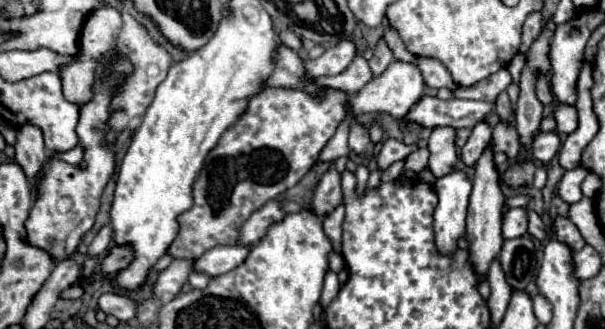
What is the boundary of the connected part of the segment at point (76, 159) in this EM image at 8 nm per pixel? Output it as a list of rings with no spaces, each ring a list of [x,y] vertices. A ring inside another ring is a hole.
[[[77,145],[77,147],[73,147],[71,151],[63,151],[63,153],[55,153],[53,157],[55,159],[63,159],[65,163],[71,163],[71,165],[75,165],[75,167],[79,167],[79,169],[83,169],[85,167],[85,161],[83,161],[83,147],[81,145]]]

